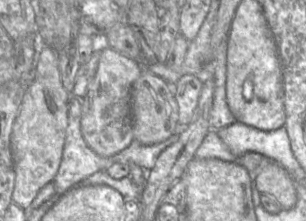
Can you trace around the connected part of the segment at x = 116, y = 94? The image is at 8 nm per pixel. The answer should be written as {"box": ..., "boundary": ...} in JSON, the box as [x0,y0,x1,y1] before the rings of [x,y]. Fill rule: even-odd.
{"box":[81,47,144,157],"boundary":[[[110,47],[100,50],[97,72],[81,99],[81,132],[87,145],[102,157],[111,157],[126,149],[135,139],[131,109],[134,82],[144,71],[144,65]]]}

